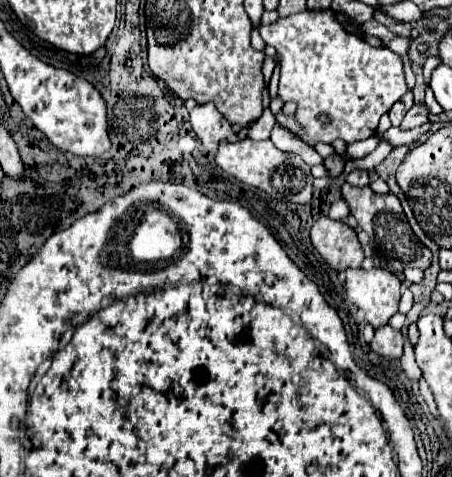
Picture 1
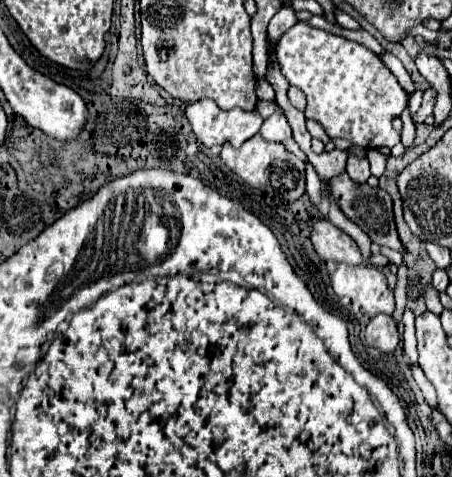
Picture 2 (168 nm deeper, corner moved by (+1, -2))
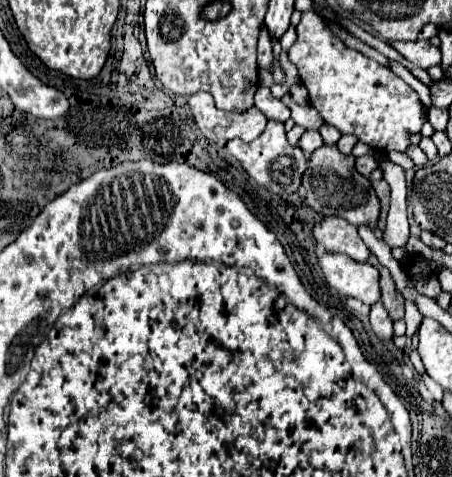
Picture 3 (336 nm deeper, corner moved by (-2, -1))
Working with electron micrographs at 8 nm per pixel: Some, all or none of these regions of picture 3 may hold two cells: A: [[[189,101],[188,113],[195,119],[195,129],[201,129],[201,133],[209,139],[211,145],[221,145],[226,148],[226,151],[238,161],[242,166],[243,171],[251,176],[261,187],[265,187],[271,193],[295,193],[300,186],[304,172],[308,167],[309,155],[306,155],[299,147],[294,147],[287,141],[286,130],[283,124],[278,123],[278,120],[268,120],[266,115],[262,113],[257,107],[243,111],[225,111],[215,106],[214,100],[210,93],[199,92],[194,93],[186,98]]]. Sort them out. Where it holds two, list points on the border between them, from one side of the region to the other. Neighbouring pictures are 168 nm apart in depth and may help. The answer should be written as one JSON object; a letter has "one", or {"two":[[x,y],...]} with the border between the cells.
{"A":{"two":[[268,120],[262,131],[252,140],[246,142],[235,137],[230,138],[224,145]]}}

